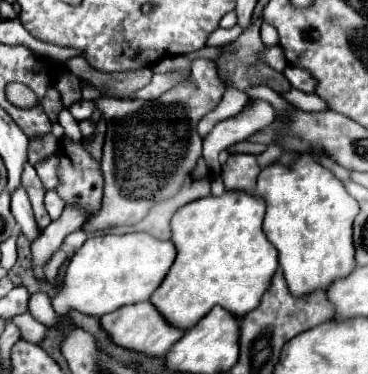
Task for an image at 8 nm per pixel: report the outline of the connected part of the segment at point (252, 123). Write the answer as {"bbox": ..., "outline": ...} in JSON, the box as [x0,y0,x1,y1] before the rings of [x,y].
{"bbox":[204,99,278,175],"outline":[[[252,99],[252,103],[248,107],[244,107],[238,115],[220,121],[208,137],[204,137],[204,159],[206,165],[212,169],[214,175],[218,175],[218,167],[216,167],[216,159],[220,155],[220,151],[224,151],[226,147],[248,139],[250,135],[254,135],[256,131],[272,125],[278,119],[278,111],[260,99]]]}

